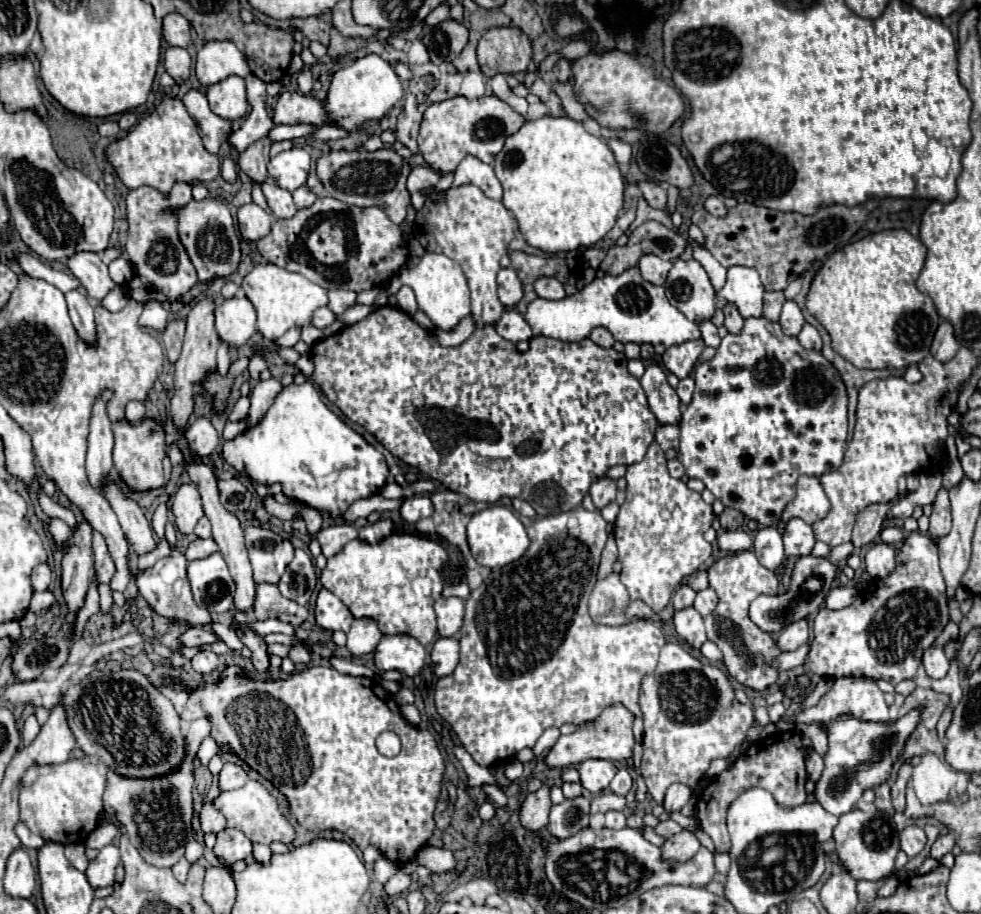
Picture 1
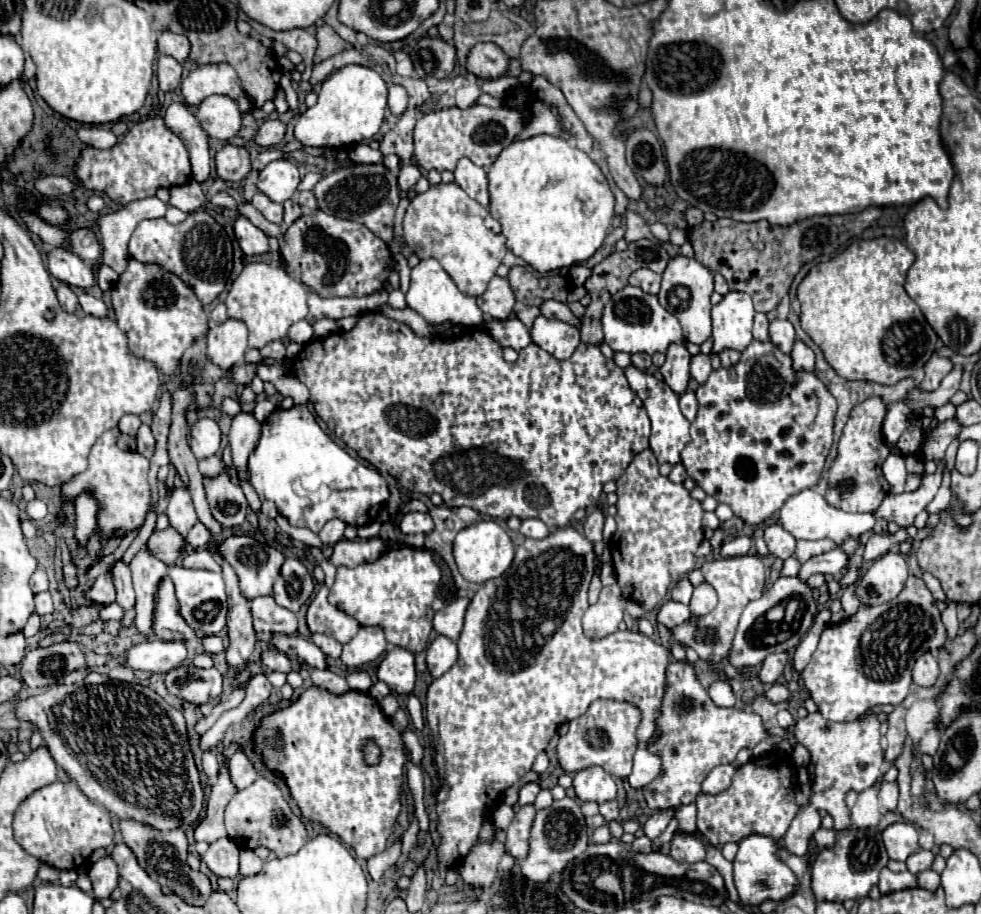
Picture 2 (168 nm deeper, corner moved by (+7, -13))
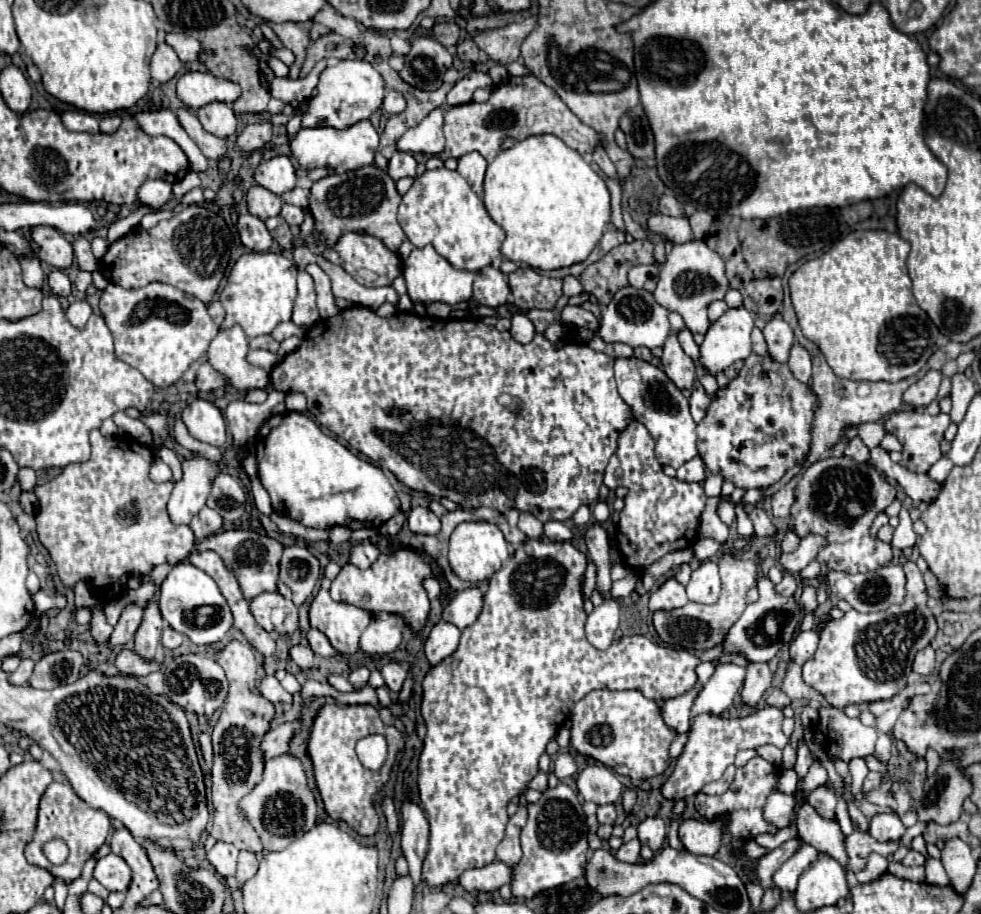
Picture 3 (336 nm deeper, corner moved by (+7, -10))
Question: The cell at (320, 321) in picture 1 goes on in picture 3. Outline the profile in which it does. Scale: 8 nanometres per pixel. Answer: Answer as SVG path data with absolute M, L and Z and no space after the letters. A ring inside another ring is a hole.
M293 321L279 323L279 325L273 329L273 333L271 333L271 337L273 337L275 341L283 341L283 339L287 339L287 337L291 337L291 335L303 337L303 331L301 331Z

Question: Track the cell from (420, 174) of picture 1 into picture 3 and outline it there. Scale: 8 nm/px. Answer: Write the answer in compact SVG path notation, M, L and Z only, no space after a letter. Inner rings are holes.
M395 149L393 151L393 157L389 159L387 173L391 175L393 181L397 181L401 177L415 177L415 173L417 173L417 161L413 159L411 153L405 153L405 151Z

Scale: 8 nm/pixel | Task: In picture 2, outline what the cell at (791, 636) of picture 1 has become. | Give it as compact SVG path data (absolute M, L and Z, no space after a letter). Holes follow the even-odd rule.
M777 652L777 654L767 656L765 662L763 662L763 666L761 666L759 680L761 680L761 682L767 682L767 684L773 684L773 682L781 676L781 672L783 672L783 668L787 666L789 660L791 660L791 658L789 658L789 652Z

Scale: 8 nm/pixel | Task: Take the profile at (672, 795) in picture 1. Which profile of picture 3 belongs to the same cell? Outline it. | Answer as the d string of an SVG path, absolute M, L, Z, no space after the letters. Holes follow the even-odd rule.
M649 817L637 825L637 837L643 845L649 845L653 853L657 853L665 845L667 825L661 817Z

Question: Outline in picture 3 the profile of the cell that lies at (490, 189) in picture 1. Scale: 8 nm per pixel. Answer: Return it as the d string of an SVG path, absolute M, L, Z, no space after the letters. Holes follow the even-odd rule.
M467 153L459 159L459 167L457 173L469 181L471 189L481 195L483 193L483 177L485 177L485 167L487 161L479 155L479 153Z

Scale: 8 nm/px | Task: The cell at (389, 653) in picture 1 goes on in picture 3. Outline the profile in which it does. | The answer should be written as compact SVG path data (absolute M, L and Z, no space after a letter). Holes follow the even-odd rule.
M387 663L387 665L383 665L381 667L381 675L383 675L383 679L385 679L385 685L391 689L391 691L401 691L401 687L403 687L403 681L405 681L405 677L407 677L407 673L405 673L405 669L399 665L399 663Z

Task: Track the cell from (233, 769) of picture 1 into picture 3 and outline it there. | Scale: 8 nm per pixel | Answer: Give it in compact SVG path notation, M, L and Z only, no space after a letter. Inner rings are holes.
M295 719L291 723L283 723L277 729L271 729L267 733L267 737L263 739L263 755L265 759L283 755L289 751L289 743L291 739L301 731L301 721Z

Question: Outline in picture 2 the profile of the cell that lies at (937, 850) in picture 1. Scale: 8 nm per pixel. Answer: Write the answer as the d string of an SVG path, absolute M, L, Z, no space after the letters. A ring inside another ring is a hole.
M917 850L915 856L911 856L911 860L907 860L907 868L909 872L919 872L919 870L929 870L931 864L935 860L935 854L929 850Z

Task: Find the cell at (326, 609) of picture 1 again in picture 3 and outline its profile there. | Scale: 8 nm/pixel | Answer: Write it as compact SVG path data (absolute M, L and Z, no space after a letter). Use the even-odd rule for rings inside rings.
M321 589L309 609L311 627L327 635L337 653L349 655L359 651L359 637L371 623L373 615L361 607L349 603L337 603L329 597L329 591Z

